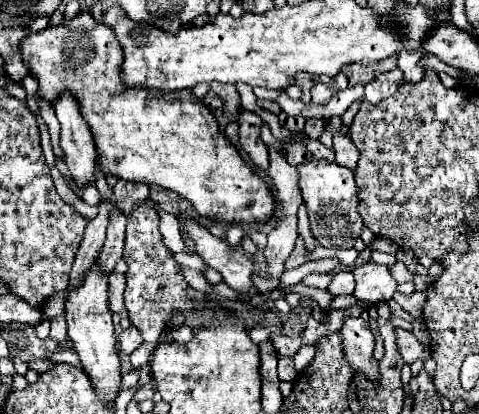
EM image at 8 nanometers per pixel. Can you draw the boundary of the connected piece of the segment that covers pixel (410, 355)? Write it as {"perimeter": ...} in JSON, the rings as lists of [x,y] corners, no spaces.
{"perimeter":[[[402,328],[398,330],[397,345],[405,363],[412,364],[416,360],[425,362],[431,357],[430,348],[420,343],[412,332]]]}

